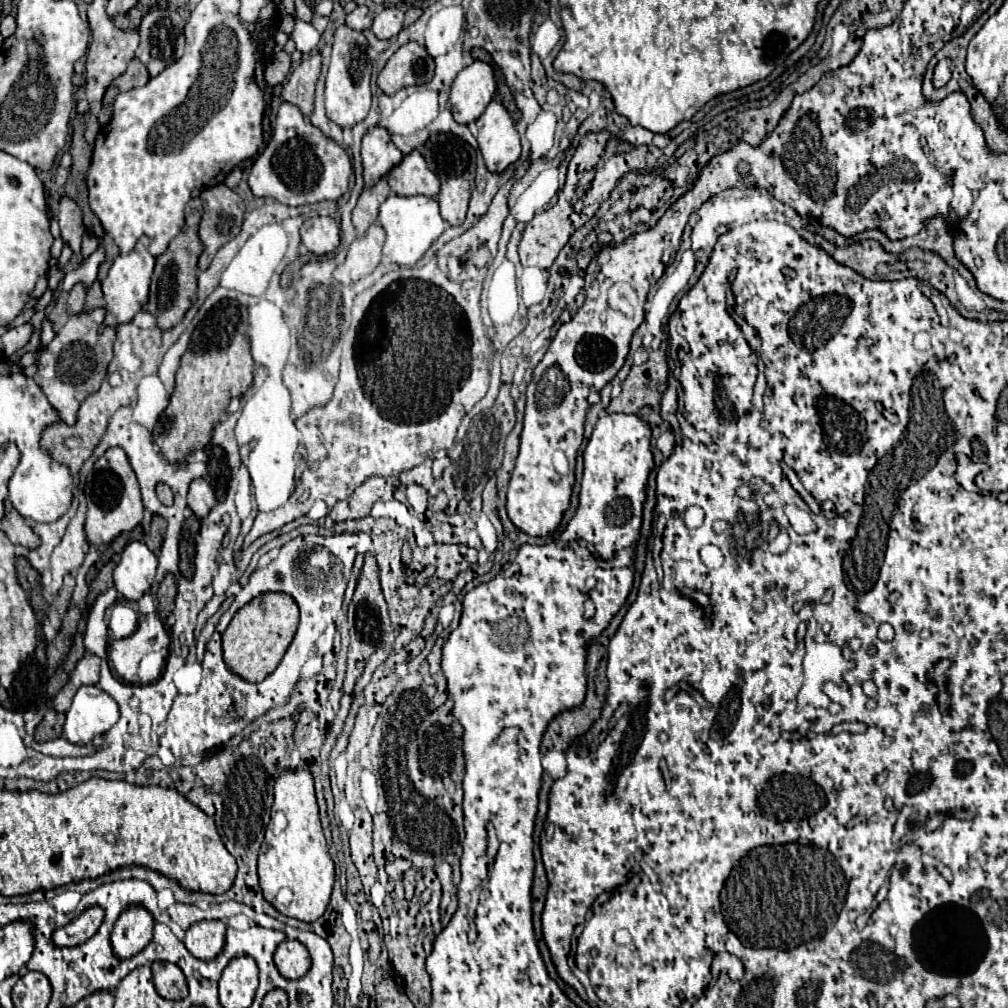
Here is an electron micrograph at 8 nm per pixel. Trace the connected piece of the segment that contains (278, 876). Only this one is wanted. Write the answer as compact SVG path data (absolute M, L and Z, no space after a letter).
M309 769L287 771L275 781L271 820L265 828L257 867L263 897L279 913L305 923L313 923L325 913L331 899L335 871L321 831L319 808Z

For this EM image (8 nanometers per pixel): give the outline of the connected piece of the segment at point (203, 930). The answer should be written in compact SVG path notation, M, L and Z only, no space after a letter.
M199 921L191 925L185 933L187 951L201 961L213 961L223 951L225 929L221 921Z

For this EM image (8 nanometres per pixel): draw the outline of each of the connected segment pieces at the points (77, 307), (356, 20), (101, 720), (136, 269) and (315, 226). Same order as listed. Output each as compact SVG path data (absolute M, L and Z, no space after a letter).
M75 285L69 293L69 299L67 299L67 313L69 315L79 315L83 311L83 303L85 303L85 287L83 285Z
M359 5L355 11L347 15L347 25L355 31L371 29L371 23L373 23L373 13L365 5Z
M85 685L77 689L65 717L65 739L75 745L87 745L117 723L119 707L105 691L101 691L101 687Z
M141 237L137 241L137 247L129 253L129 255L119 255L111 269L107 279L103 281L103 295L107 301L107 317L105 323L111 327L123 325L133 321L133 317L143 311L145 303L149 301L149 283L151 283L151 275L153 275L155 266L155 257L149 253L149 239Z
M313 217L301 227L301 239L309 253L329 255L340 245L340 225L333 217Z

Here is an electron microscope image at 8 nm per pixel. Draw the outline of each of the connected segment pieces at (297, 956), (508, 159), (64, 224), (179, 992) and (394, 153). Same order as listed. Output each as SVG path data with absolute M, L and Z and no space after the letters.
M285 939L275 951L275 965L277 965L277 971L285 979L295 981L295 979L301 979L309 971L311 959L309 959L307 949L299 941Z
M499 101L489 103L481 119L475 121L475 127L481 155L491 173L503 173L519 159L519 133L515 131L511 115Z
M63 197L63 199L61 199L61 207L59 207L59 227L61 227L61 237L63 237L63 241L71 245L73 253L78 262L81 263L83 260L81 245L85 227L83 227L83 221L81 221L81 211L79 211L79 207L77 207L69 197Z
M155 961L151 965L151 971L153 971L155 989L163 999L181 1001L187 997L187 981L183 971L177 965Z
M373 127L365 133L361 157L365 187L373 187L381 177L385 177L393 167L403 161L403 153L391 143L389 133L381 127Z

